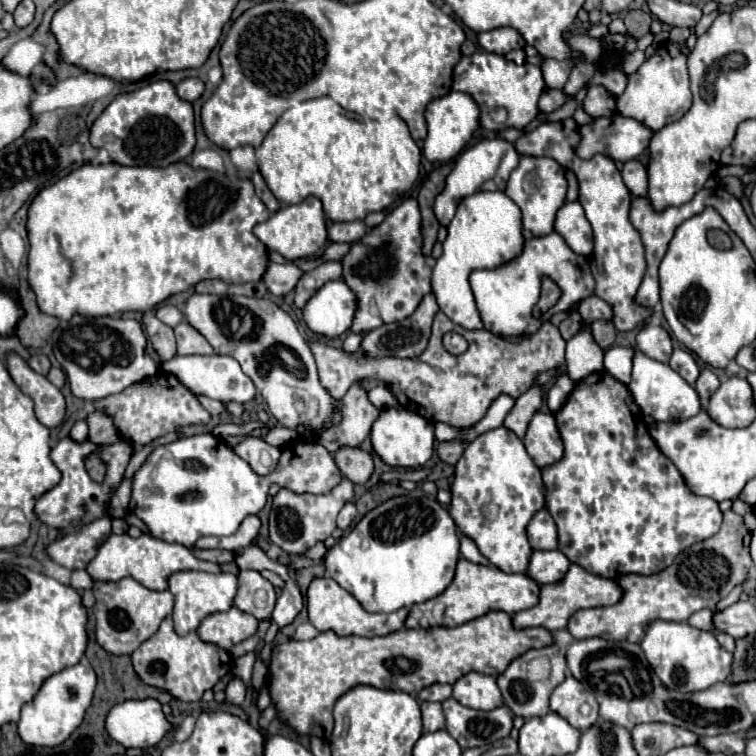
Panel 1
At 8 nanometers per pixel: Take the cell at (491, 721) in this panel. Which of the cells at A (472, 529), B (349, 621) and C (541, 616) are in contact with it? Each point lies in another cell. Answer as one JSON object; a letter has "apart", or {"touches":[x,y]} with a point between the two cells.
{"A":"apart","B":"apart","C":"apart"}

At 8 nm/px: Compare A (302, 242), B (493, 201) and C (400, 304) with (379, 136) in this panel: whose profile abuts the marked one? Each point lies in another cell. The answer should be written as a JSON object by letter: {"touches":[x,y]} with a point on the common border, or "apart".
{"A":{"touches":[307,197]},"B":"apart","C":{"touches":[396,202]}}

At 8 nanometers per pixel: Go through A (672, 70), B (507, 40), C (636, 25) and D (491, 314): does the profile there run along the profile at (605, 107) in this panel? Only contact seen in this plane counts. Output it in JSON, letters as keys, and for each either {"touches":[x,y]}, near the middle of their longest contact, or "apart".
{"A":{"touches":[615,104]},"B":"apart","C":"apart","D":"apart"}

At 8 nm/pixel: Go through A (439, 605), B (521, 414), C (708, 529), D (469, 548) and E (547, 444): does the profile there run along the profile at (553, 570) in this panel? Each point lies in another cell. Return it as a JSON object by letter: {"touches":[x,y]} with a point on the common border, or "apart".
{"A":{"touches":[533,578]},"B":"apart","C":{"touches":[565,555]},"D":"apart","E":"apart"}

